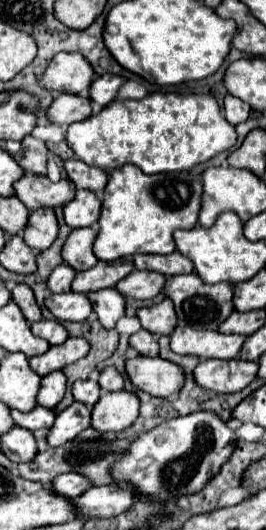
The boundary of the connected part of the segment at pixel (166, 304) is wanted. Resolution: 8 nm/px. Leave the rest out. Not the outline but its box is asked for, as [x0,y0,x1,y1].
[137,299,177,335]

